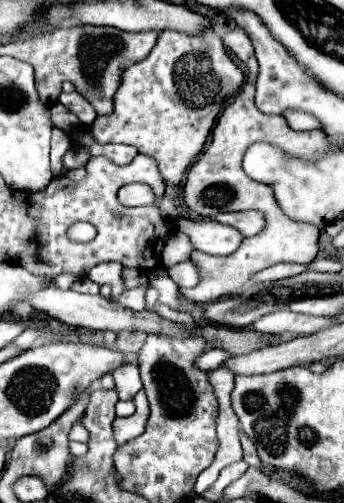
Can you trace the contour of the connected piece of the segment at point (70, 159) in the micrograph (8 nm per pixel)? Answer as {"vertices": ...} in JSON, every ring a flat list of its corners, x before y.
{"vertices":[[74,148,70,149,64,155,64,167,66,169,76,169,76,167,84,167,88,161,88,155,84,155,82,151]]}

